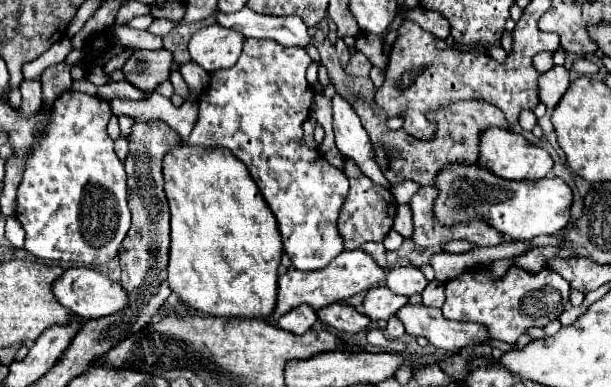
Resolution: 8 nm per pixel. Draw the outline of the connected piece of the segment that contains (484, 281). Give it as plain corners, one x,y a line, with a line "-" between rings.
517,266
501,280
491,280
485,272
463,272
461,276
445,284
447,300
443,304
443,316
447,320
459,322
479,322
485,324
493,340
515,342
531,326
547,326
557,320
569,302
569,282
563,280
553,270
541,270
539,274
529,274

